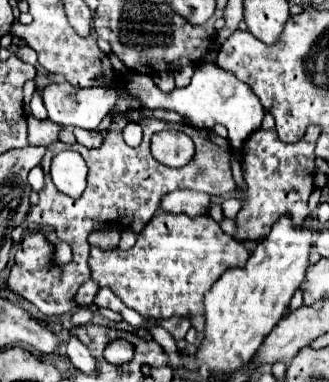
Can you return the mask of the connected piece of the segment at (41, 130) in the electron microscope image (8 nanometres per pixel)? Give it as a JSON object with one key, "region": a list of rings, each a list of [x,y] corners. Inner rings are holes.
{"region":[[[29,114],[27,124],[29,124],[29,142],[31,142],[31,144],[49,146],[53,140],[59,140],[61,126],[57,126],[55,122],[39,120],[39,118],[35,118],[33,114]]]}

